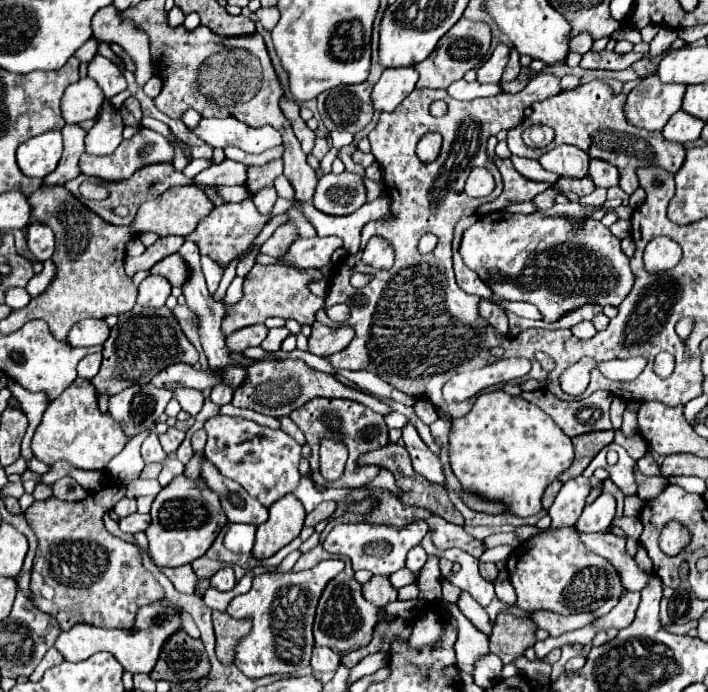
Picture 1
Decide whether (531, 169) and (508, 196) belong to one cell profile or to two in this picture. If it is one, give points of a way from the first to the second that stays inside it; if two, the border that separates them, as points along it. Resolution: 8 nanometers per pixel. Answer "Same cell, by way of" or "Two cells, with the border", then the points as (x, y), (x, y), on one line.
Two cells, with the border (511, 159), (514, 168), (524, 178), (552, 184)

